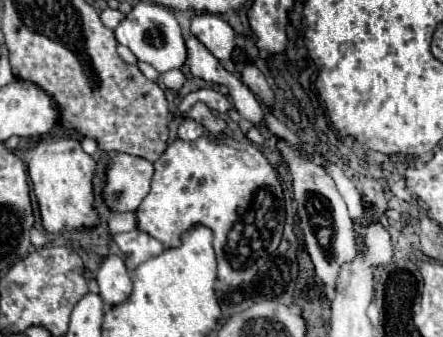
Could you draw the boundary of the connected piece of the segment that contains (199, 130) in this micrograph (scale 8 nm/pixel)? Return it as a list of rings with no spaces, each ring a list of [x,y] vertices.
[[[182,119],[180,127],[178,127],[178,137],[184,141],[194,141],[204,133],[204,127],[200,123],[196,123],[194,119]]]

